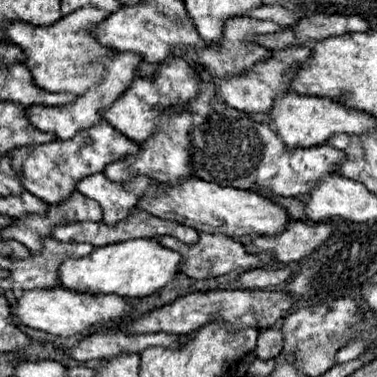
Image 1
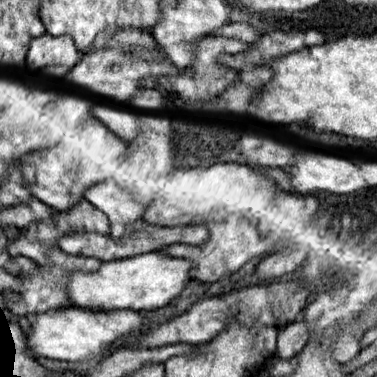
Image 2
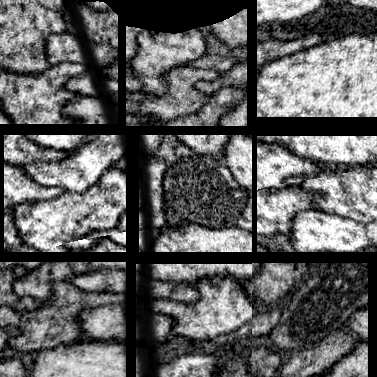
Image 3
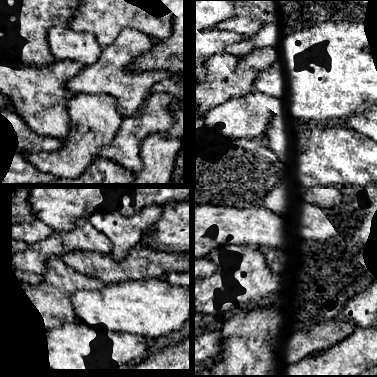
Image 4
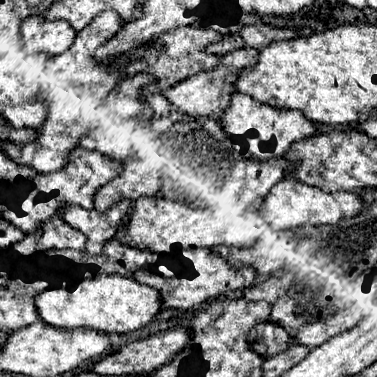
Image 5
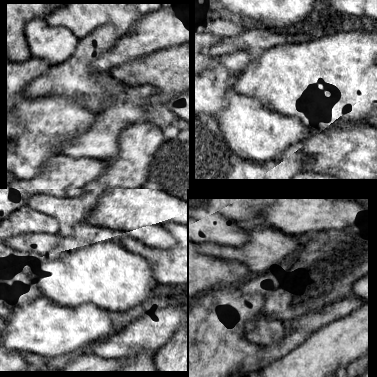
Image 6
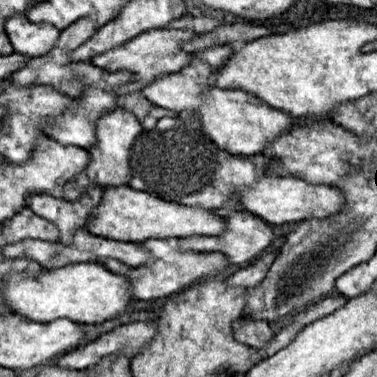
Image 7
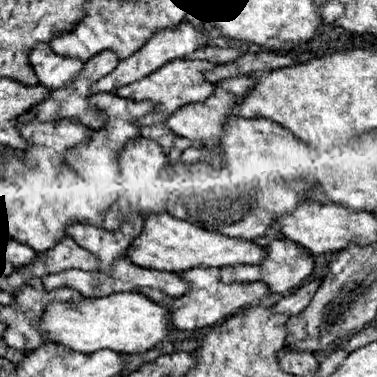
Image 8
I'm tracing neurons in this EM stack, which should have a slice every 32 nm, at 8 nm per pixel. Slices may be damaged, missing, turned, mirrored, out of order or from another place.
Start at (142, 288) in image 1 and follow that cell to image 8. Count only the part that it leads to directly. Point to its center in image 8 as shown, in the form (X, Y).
(128, 323)

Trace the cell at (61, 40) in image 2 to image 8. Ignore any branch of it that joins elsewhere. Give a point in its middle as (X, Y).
(54, 71)

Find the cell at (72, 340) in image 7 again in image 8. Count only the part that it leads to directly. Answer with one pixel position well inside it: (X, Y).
(53, 371)

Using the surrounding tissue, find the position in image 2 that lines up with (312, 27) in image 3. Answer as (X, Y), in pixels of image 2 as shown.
(311, 24)

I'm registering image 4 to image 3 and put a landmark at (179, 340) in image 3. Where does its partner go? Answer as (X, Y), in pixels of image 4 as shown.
(200, 318)

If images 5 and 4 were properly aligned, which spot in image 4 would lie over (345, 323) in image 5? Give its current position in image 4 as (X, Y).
(328, 337)

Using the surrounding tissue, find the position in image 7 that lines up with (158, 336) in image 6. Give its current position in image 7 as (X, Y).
(134, 346)

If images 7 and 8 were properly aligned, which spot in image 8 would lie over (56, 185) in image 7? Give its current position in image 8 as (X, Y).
(99, 214)

